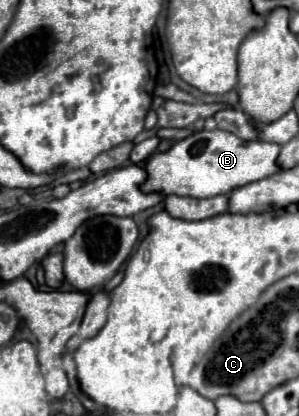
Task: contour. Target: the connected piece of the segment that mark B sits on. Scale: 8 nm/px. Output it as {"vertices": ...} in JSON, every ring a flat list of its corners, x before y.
{"vertices":[[202,130,196,132,174,146,168,152,156,152,148,158,146,170,148,180,144,182,144,192,162,192,164,196,192,196,192,198,212,198,218,194,228,194,234,188,246,186,260,178,272,176,280,170,276,158,280,154,280,144,262,140,242,140,224,130]]}

